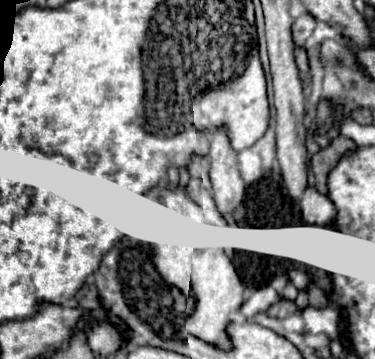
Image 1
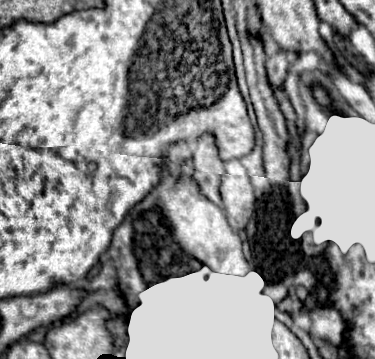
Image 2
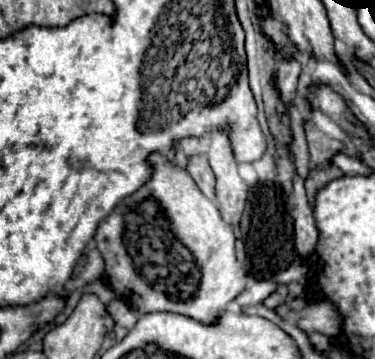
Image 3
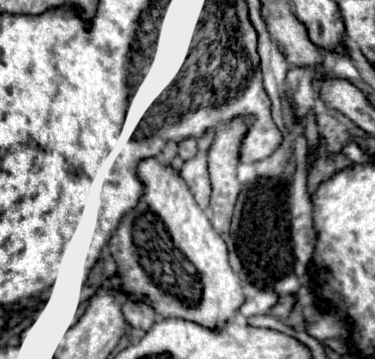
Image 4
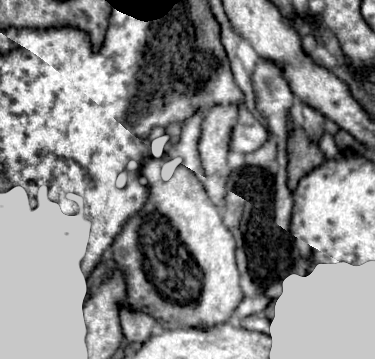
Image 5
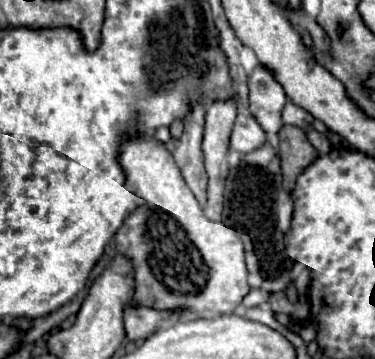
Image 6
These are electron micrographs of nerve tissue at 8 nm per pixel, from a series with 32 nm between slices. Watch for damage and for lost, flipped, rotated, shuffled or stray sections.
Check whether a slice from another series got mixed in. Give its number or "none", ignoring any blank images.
none

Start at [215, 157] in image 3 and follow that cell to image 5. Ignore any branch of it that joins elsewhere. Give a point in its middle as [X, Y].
[215, 145]

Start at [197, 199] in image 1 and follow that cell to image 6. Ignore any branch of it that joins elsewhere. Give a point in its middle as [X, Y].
[188, 155]

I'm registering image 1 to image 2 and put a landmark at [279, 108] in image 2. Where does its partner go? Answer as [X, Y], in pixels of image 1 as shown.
[297, 77]

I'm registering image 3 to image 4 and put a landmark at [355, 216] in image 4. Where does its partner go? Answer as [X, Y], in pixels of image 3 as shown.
[350, 219]

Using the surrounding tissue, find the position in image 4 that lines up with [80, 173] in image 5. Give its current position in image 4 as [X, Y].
[64, 165]

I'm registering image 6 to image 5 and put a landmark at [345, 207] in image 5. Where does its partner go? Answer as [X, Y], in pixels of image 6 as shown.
[350, 201]

